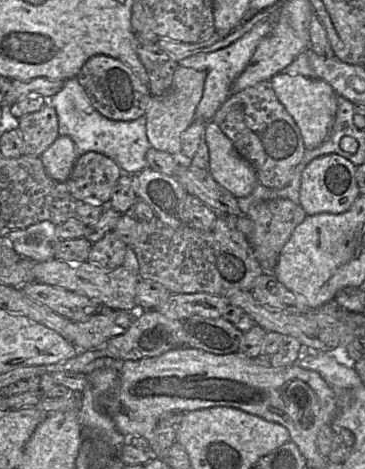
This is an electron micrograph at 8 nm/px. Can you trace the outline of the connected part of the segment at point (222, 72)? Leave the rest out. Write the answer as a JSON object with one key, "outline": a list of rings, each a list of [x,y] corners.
{"outline":[[[266,18],[256,23],[250,31],[232,44],[213,52],[199,53],[179,61],[179,65],[206,72],[203,95],[195,111],[195,119],[205,123],[212,121],[216,111],[231,95],[233,82],[247,67],[259,42],[269,35],[274,26],[274,19]]]}

